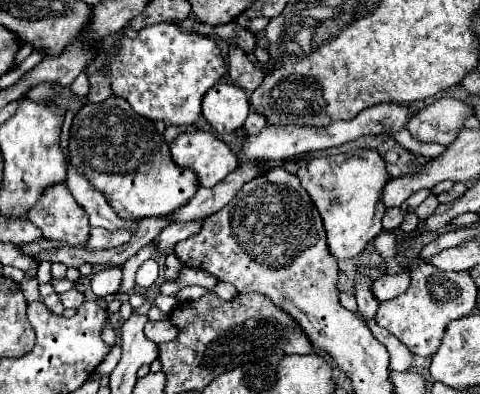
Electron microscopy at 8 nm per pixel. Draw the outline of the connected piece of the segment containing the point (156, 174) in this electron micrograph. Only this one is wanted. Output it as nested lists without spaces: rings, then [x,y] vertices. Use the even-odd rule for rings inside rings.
[[[107,98],[99,104],[85,104],[71,126],[69,138],[71,164],[75,164],[89,182],[105,194],[109,206],[123,220],[141,220],[147,216],[165,216],[185,206],[199,190],[199,178],[193,170],[173,162],[169,146],[155,132],[153,122],[135,114],[123,98]]]

